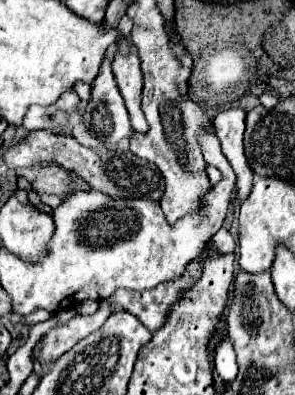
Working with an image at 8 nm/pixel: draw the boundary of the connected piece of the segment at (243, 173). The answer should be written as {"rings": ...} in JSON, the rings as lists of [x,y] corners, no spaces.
{"rings":[[[229,108],[225,112],[219,112],[213,120],[217,138],[221,142],[225,158],[231,162],[235,174],[237,174],[237,186],[239,186],[239,198],[247,198],[253,186],[253,172],[247,164],[247,158],[243,154],[243,130],[245,130],[245,110],[241,108]]]}

